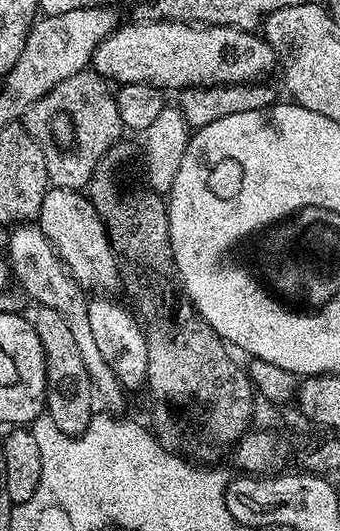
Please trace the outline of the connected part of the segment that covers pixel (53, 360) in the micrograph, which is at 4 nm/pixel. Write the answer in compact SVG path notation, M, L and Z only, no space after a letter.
M39 306L36 309L33 325L37 336L41 340L41 346L47 357L47 404L45 413L66 434L80 434L93 417L91 402L93 403L93 391L89 372L85 372L85 363L81 361L81 352L77 349L73 337L73 331L69 324L65 324L65 316L61 312L53 312L53 308Z

